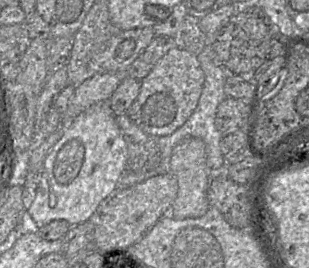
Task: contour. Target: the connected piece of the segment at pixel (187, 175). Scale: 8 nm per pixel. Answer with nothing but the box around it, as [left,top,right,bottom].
[168,137,210,219]

